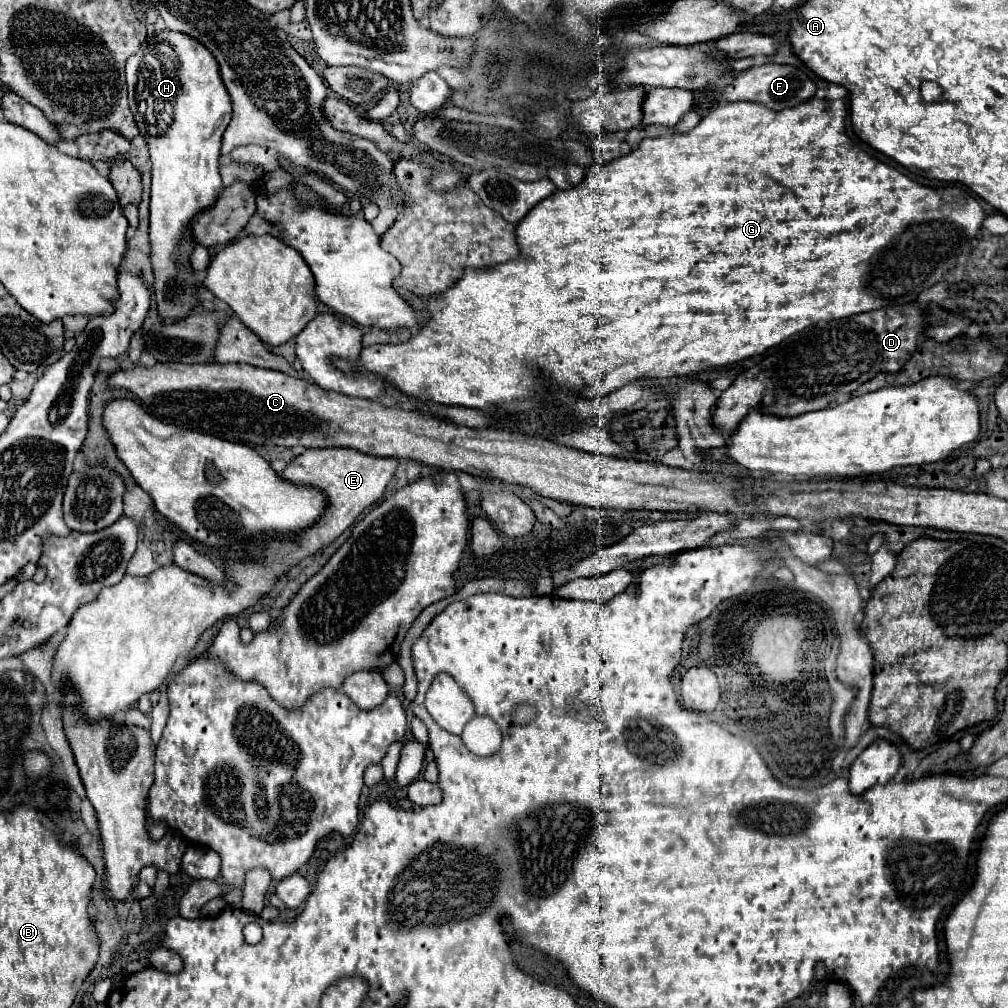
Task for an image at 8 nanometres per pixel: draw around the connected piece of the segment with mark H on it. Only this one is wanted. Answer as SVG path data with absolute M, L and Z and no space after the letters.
M162 30L156 38L158 42L144 42L142 50L126 62L126 82L128 82L128 104L138 124L140 134L144 136L150 162L152 162L152 194L150 194L150 262L154 272L154 296L158 302L158 316L164 324L176 324L200 306L198 290L200 282L194 276L190 256L196 248L192 234L192 218L208 208L212 208L222 190L220 178L220 140L230 122L232 106L222 78L218 74L218 64L214 56L194 38L186 34L172 34Z

